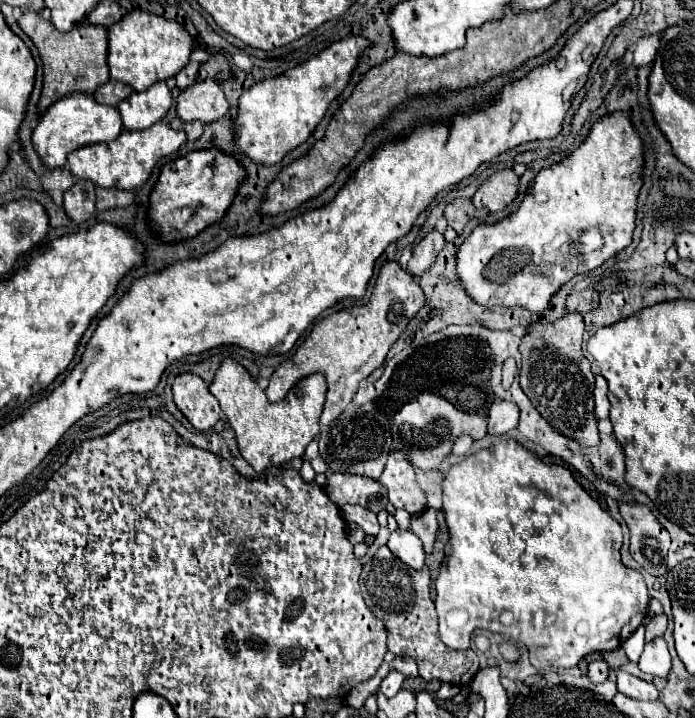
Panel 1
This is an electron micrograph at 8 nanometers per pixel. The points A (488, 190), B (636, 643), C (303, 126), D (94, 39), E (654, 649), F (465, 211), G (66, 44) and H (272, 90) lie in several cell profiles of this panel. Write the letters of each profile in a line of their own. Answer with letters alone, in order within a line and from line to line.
A
B
C H
D G
E
F

